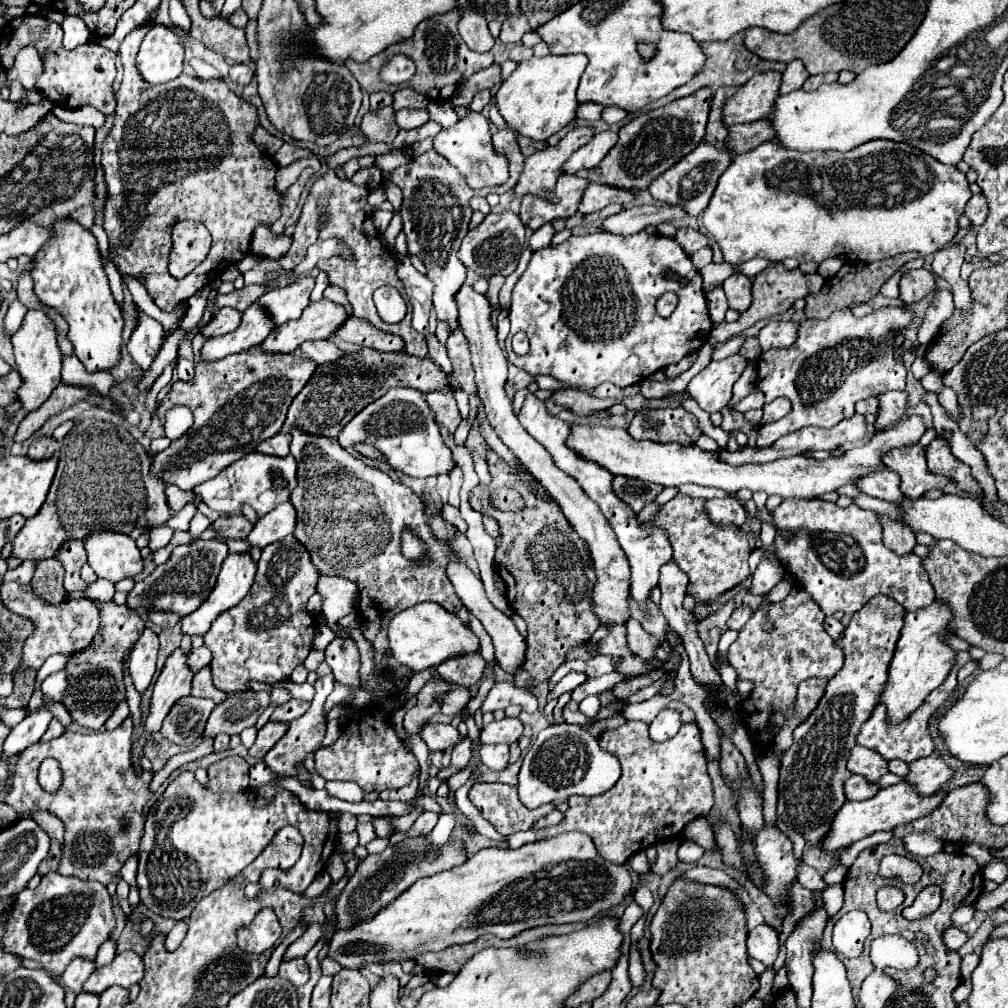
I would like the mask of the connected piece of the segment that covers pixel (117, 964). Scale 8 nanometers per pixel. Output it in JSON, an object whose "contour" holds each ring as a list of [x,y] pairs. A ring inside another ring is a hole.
{"contour":[[[126,950],[126,952],[118,952],[108,966],[94,970],[92,976],[84,982],[82,990],[100,994],[114,984],[130,988],[132,984],[138,984],[142,976],[144,976],[142,958],[134,950]]]}

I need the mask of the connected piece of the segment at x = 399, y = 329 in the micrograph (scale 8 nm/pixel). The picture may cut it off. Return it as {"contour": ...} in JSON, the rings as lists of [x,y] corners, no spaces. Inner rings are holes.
{"contour":[[[326,170],[312,186],[306,202],[304,202],[304,208],[302,208],[302,214],[296,222],[296,230],[292,234],[292,244],[290,244],[290,250],[278,258],[278,264],[284,268],[284,270],[292,270],[304,256],[306,256],[306,250],[310,244],[314,242],[320,242],[320,240],[328,240],[328,238],[336,238],[340,242],[344,242],[350,250],[352,250],[352,256],[354,258],[344,258],[344,256],[332,256],[332,258],[326,258],[326,260],[320,260],[320,264],[316,264],[320,270],[326,270],[330,274],[330,280],[332,284],[340,286],[346,296],[348,296],[348,302],[352,304],[354,308],[354,314],[358,318],[364,318],[364,320],[370,320],[374,326],[386,330],[386,332],[394,332],[398,336],[404,338],[406,342],[406,352],[408,354],[414,354],[414,356],[426,356],[426,338],[424,334],[416,332],[410,324],[410,318],[412,318],[412,305],[396,276],[396,260],[392,256],[392,252],[382,244],[382,238],[380,238],[380,232],[374,228],[372,224],[372,206],[366,202],[368,198],[368,188],[362,188],[362,186],[356,186],[348,180],[342,180],[336,176],[334,170]],[[334,260],[340,260],[338,268],[336,268],[336,282],[334,282]],[[380,286],[394,286],[398,288],[398,292],[402,294],[407,304],[407,314],[404,316],[404,320],[400,324],[384,324],[384,320],[380,320],[380,316],[376,314],[376,306],[372,302],[372,292]]]}

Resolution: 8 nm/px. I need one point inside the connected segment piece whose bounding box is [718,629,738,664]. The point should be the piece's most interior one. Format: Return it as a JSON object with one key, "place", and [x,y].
{"place":[729,636]}

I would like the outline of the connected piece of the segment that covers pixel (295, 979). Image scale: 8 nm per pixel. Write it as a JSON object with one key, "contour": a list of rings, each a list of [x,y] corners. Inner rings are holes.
{"contour":[[[294,958],[290,962],[282,962],[278,976],[292,982],[294,986],[302,986],[310,980],[310,972],[308,972],[308,966],[306,966],[304,958]]]}

